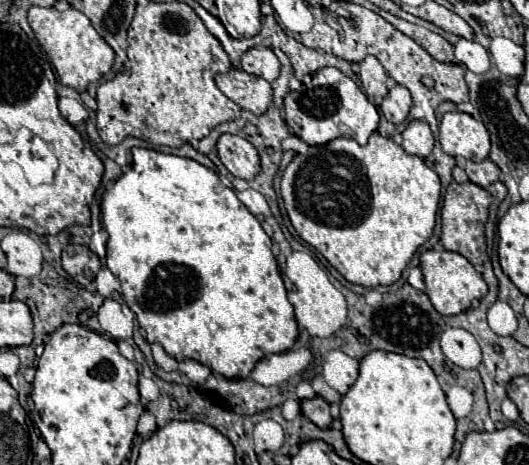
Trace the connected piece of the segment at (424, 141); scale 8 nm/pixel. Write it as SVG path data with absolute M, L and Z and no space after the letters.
M411 121L401 135L403 135L405 153L417 155L417 157L423 157L423 159L427 155L431 155L435 139L433 139L431 129L423 121Z

